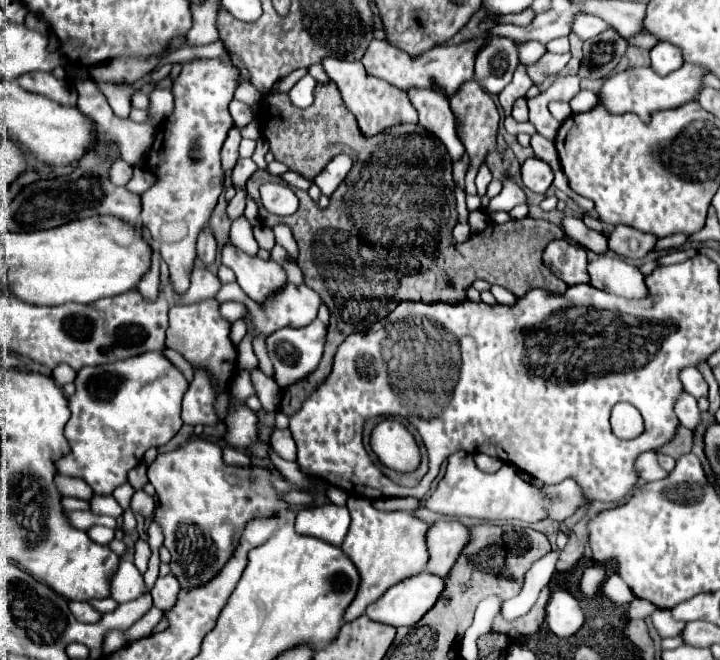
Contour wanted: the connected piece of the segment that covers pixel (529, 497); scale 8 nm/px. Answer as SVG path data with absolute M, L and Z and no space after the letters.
M454 453L448 459L446 475L440 481L438 489L424 501L424 507L448 517L474 517L488 521L504 521L504 519L520 519L520 521L564 521L574 515L578 507L586 505L588 499L578 487L574 479L564 479L558 485L546 485L544 489L536 489L530 483L522 481L516 475L516 467L504 463L496 473L482 473L470 453Z

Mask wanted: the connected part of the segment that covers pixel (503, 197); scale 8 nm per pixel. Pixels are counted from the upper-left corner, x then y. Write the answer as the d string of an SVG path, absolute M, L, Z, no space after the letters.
M508 177L504 189L490 201L488 209L492 213L494 211L510 211L510 209L514 209L516 205L522 205L522 203L526 203L526 193L514 183L512 177Z

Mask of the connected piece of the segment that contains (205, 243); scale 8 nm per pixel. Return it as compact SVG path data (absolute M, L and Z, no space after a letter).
M206 225L198 235L198 259L202 259L204 263L212 263L216 257L216 249L218 249L216 237L212 229Z

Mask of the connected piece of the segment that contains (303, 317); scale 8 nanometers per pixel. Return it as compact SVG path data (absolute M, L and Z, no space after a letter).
M288 283L284 287L284 291L280 291L278 295L274 295L274 299L268 299L264 307L258 307L258 303L250 303L250 299L244 299L244 305L250 309L252 317L254 317L254 325L256 325L256 335L270 335L274 331L278 331L280 327L306 327L308 323L312 323L318 315L318 309L322 305L322 299L316 291L312 291L306 285L292 285Z

